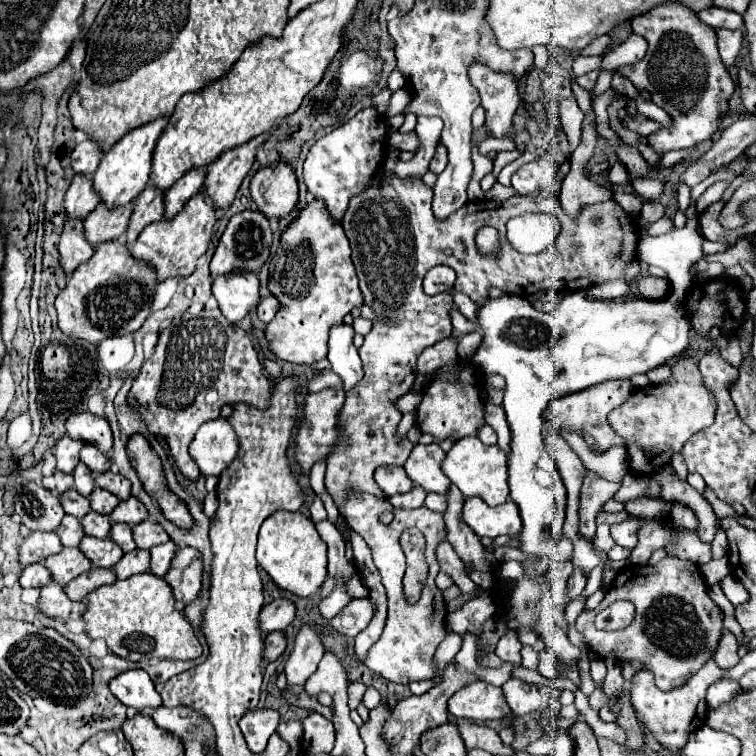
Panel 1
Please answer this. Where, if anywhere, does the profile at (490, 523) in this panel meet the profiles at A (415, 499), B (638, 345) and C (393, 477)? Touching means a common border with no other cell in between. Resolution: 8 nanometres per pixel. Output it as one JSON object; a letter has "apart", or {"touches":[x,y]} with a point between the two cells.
{"A":"apart","B":{"touches":[518,513]},"C":"apart"}

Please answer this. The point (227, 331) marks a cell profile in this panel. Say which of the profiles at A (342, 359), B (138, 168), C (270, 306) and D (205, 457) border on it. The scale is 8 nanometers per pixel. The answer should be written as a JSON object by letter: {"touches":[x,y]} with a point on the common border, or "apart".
{"A":"apart","B":"apart","C":"apart","D":{"touches":[192,440]}}

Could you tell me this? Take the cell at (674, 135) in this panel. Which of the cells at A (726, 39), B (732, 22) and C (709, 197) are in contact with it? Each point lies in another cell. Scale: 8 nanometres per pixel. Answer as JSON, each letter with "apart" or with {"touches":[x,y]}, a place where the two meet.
{"A":{"touches":[719,53]},"B":{"touches":[705,23]},"C":"apart"}

